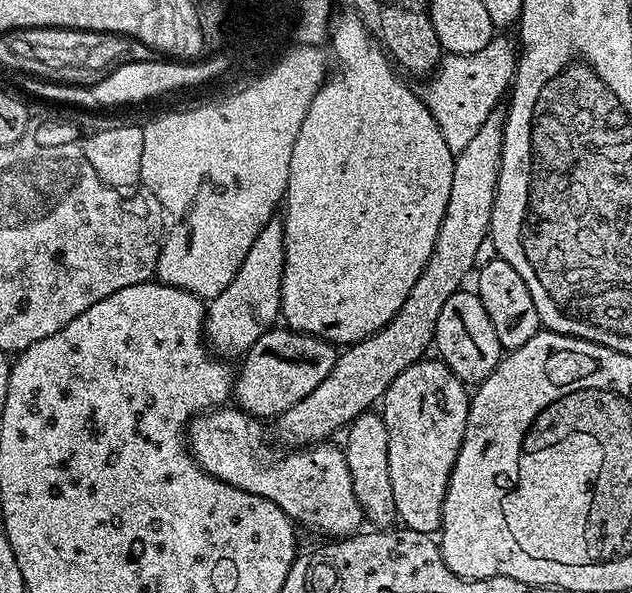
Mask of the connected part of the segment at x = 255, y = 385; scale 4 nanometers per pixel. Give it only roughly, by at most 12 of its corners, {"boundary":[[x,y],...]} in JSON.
{"boundary":[[267,331],[240,359],[236,405],[276,419],[329,375],[334,343]]}

